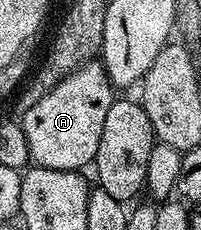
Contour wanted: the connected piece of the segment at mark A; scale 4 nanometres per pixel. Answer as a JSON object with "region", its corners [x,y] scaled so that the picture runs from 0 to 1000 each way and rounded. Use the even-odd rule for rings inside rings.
{"region":[[[512,270],[418,274],[348,317],[109,509],[144,696],[189,726],[313,743],[398,743],[433,709],[443,722],[488,665],[507,539],[562,426],[567,383]]]}

